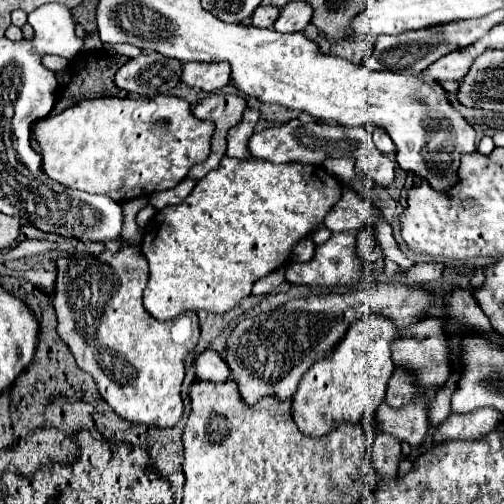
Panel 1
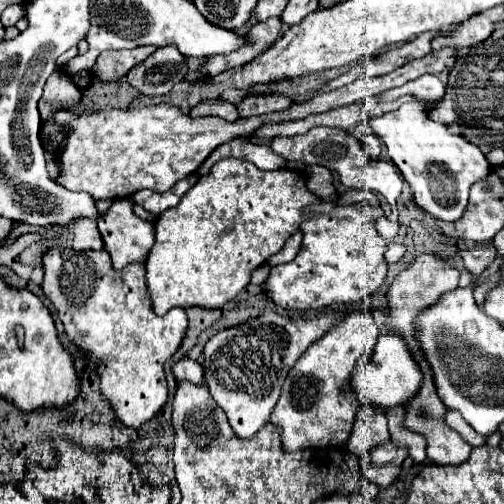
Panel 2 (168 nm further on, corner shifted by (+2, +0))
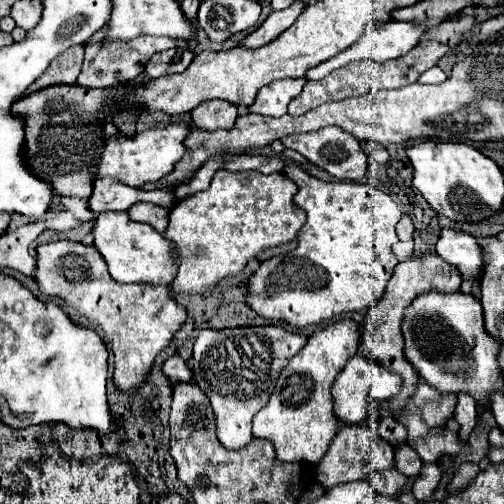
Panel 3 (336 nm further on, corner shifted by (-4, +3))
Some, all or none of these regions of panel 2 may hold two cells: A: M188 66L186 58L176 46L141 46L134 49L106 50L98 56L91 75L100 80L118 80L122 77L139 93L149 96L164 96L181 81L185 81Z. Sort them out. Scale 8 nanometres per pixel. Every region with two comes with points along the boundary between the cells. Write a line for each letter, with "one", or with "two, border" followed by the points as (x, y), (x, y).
A: two, border (157, 48), (146, 58), (132, 66), (125, 76)

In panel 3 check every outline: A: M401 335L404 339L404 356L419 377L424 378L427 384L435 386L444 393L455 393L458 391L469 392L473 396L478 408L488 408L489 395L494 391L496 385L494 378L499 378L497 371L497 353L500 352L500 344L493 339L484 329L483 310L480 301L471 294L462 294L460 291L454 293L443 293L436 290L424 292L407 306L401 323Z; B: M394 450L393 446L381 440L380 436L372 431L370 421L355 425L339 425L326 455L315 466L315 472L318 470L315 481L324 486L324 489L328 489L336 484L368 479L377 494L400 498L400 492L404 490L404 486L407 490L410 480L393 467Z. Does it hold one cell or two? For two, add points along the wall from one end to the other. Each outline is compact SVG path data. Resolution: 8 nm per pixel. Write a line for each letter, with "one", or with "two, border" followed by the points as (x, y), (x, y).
A: one
B: two, border (393, 467), (377, 471), (367, 478)

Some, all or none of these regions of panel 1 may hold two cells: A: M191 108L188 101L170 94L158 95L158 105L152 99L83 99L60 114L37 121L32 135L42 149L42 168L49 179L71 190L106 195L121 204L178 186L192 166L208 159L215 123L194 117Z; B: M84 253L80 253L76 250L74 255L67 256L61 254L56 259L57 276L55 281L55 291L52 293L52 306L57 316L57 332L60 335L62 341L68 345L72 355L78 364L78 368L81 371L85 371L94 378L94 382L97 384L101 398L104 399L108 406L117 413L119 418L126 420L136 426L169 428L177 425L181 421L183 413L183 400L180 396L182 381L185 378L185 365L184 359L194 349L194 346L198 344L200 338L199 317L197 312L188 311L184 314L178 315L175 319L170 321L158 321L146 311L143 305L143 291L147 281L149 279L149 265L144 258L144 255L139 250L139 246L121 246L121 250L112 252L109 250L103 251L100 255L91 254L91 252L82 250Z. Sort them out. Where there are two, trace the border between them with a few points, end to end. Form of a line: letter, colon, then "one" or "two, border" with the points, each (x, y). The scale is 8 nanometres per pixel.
A: one
B: one

